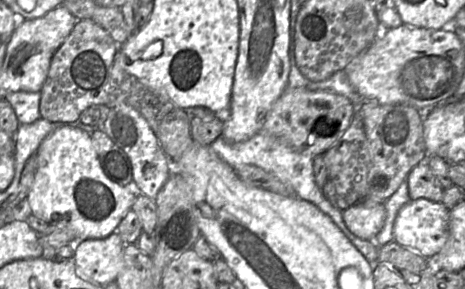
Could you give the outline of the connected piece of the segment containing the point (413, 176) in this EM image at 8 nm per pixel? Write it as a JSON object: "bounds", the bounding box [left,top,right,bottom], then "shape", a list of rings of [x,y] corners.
{"bounds":[406,161,444,202],"shape":[[[427,161],[416,165],[406,178],[411,200],[426,198],[435,202],[442,202],[444,188],[433,174]]]}

